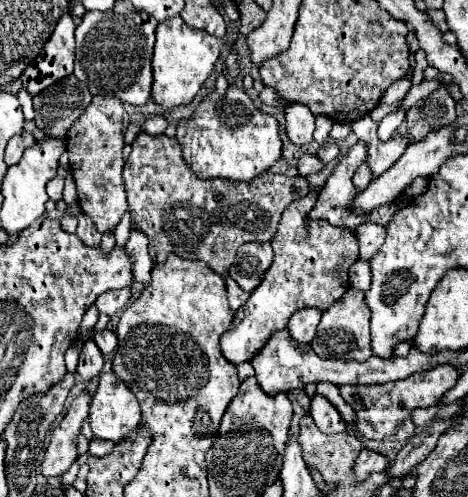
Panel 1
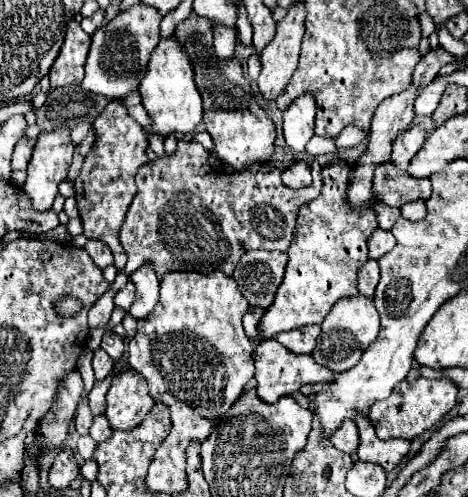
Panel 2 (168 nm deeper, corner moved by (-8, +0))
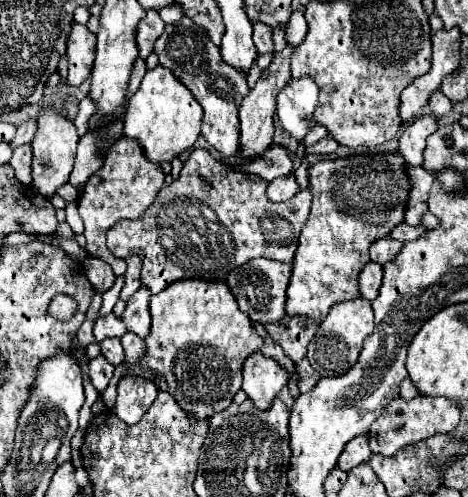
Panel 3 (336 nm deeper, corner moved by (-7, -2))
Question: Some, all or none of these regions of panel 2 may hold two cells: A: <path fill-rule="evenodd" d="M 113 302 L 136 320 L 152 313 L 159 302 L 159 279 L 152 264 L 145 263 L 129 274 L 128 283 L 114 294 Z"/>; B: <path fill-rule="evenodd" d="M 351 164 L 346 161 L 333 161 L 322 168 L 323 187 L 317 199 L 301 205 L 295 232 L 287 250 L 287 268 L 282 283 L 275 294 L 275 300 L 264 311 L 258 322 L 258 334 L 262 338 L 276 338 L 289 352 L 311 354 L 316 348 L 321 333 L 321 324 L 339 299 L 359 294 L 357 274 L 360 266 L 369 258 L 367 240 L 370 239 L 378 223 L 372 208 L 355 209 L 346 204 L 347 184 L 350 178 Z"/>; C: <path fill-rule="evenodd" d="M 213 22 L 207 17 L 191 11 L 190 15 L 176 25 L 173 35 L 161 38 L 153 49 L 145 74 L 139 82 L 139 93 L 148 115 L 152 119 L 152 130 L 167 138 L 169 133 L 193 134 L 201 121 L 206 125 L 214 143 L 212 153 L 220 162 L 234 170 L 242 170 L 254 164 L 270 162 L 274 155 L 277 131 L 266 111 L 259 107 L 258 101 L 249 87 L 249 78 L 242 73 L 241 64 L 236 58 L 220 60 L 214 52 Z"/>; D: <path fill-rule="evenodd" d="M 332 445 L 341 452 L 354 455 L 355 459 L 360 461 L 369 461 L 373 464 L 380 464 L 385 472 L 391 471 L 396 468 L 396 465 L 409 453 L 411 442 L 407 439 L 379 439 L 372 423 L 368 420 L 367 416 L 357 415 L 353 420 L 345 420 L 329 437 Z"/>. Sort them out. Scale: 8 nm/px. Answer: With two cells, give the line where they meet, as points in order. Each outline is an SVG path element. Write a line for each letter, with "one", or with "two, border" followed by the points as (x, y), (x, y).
A: two, border (129, 280), (134, 286), (134, 298), (128, 311)
B: two, border (320, 324), (312, 323), (297, 328), (289, 328), (278, 332), (275, 337)
C: two, border (175, 33), (176, 39), (184, 48), (192, 64), (195, 86), (202, 100), (203, 120)
D: two, border (352, 420), (355, 422), (358, 430), (358, 446), (354, 455)

